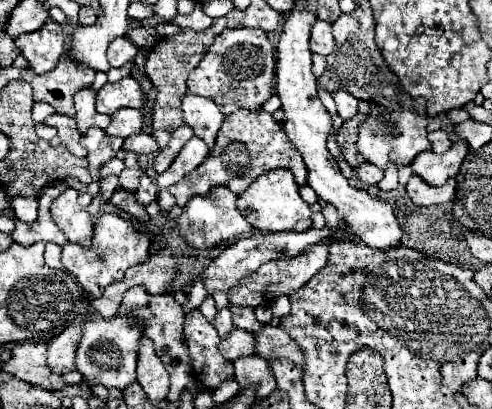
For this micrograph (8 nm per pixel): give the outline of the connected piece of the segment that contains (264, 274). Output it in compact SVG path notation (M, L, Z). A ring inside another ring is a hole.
M325 244L307 246L307 250L303 250L299 256L293 256L293 258L269 260L269 262L261 264L255 272L241 278L239 284L227 292L229 302L237 304L237 306L253 306L255 308L259 304L269 304L277 296L291 296L303 284L307 284L325 264L327 264L327 246Z

